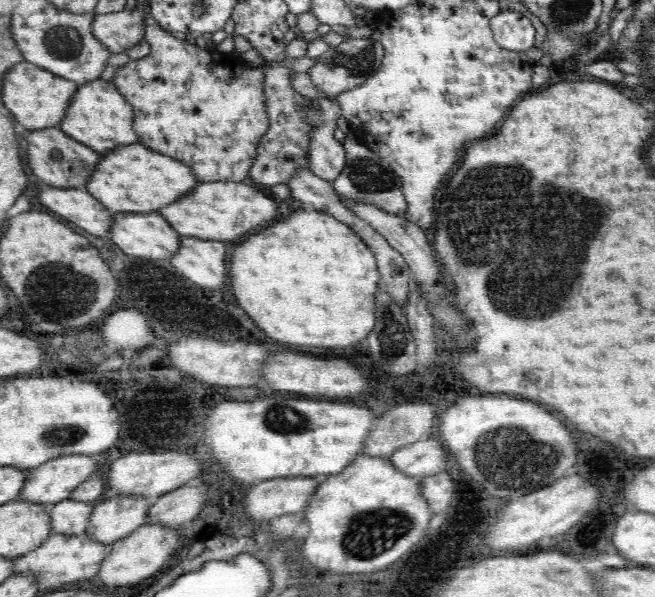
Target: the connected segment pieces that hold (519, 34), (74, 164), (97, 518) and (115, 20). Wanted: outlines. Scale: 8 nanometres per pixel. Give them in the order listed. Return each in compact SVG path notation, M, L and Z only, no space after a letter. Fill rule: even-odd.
M502 9L491 20L495 41L506 50L526 52L534 46L536 28L530 19L518 11Z
M47 128L44 132L30 132L26 138L30 142L30 166L32 170L40 176L42 182L54 188L70 188L87 190L88 180L82 180L82 170L78 168L80 160L88 162L88 168L94 172L94 166L102 162L102 155L96 154L87 145L81 144L79 140L74 140L68 136L61 128Z
M111 498L92 508L84 534L100 546L111 544L126 538L134 532L144 516L150 503L144 499Z
M137 5L133 10L120 9L116 12L99 14L95 18L95 35L111 49L112 52L126 52L120 45L120 36L126 36L136 47L146 40L147 24L152 22L150 9Z

